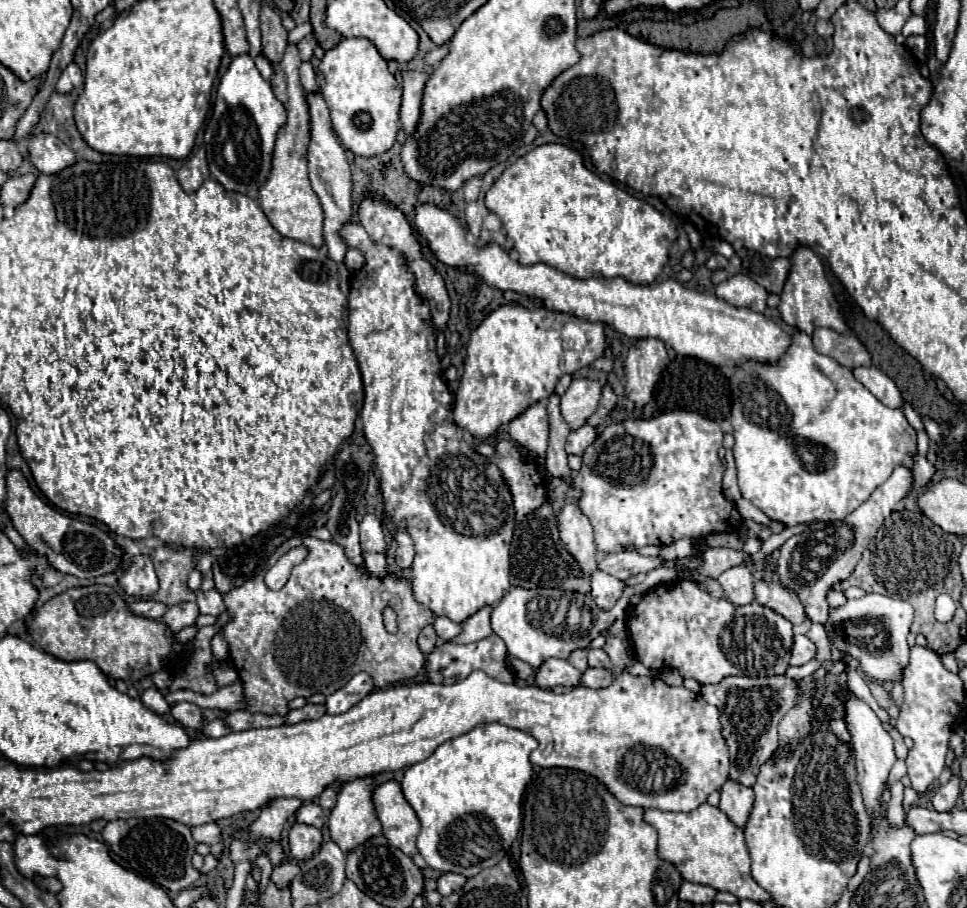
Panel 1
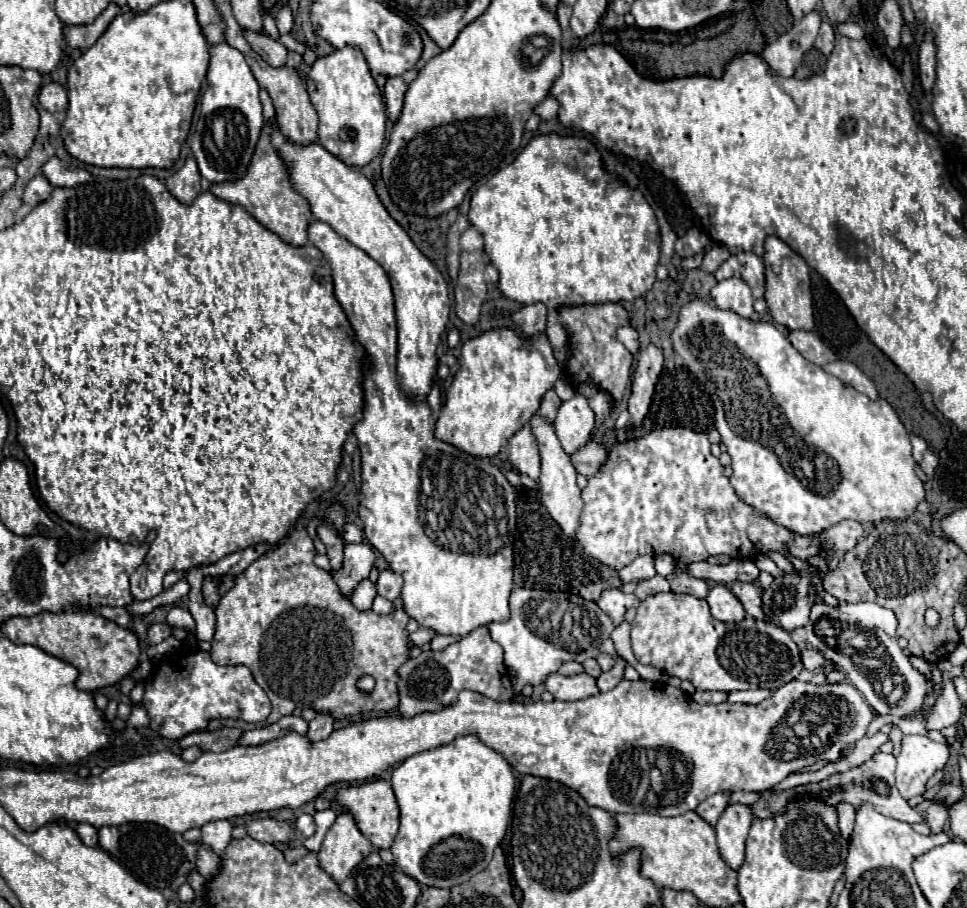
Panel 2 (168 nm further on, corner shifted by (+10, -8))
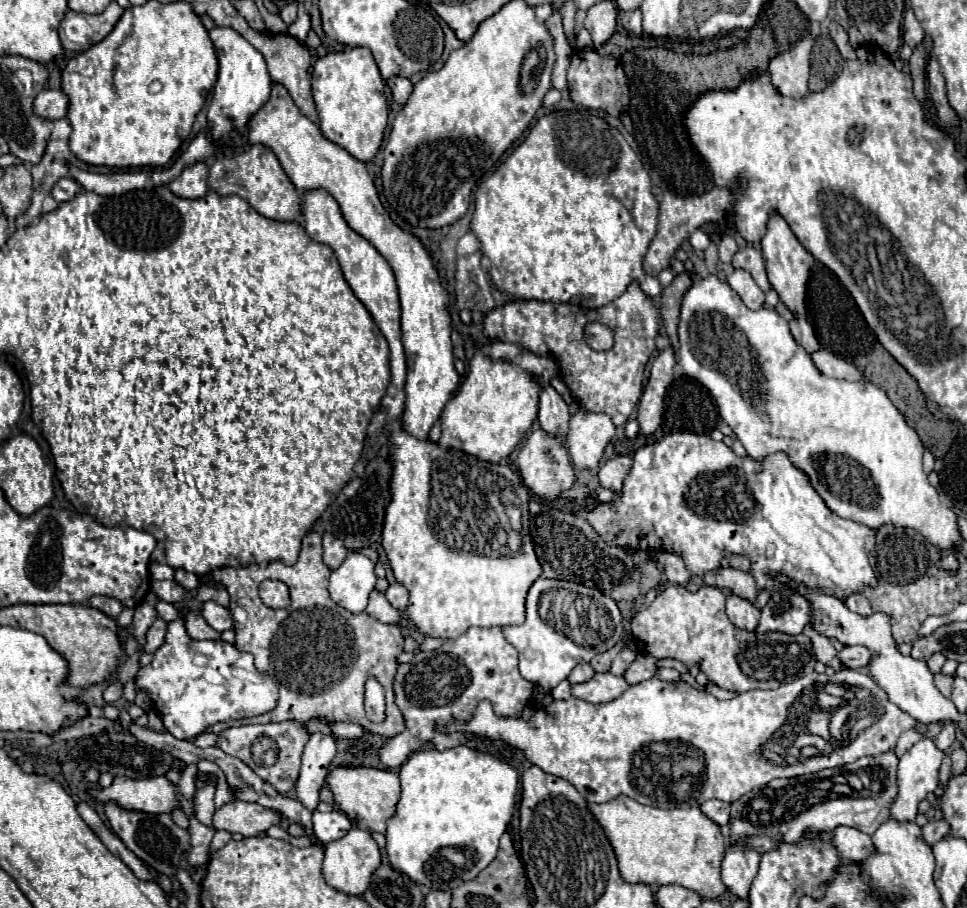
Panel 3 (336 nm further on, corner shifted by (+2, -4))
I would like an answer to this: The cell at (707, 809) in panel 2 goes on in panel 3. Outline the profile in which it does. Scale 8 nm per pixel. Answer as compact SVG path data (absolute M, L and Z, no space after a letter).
M706 800L704 804L700 804L700 810L714 820L718 826L726 826L728 824L728 816L730 816L730 804L722 802L722 800Z

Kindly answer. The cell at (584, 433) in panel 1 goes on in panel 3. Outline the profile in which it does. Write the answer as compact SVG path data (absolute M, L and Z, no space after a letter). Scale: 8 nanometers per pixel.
M616 456L608 462L604 462L598 470L598 478L600 478L600 484L604 488L610 488L612 492L618 492L622 488L622 480L628 472L632 464L632 458L630 456Z

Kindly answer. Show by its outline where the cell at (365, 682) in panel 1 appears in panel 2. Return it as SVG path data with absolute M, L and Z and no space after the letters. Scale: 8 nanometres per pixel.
M318 714L310 724L308 724L308 734L306 738L310 742L326 740L334 730L334 718L330 714Z

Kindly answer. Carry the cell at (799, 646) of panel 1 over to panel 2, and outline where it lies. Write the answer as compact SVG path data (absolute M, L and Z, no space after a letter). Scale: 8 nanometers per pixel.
M808 648L808 650L802 650L802 662L804 662L804 668L814 672L816 668L826 668L826 666L834 666L832 660L828 660L822 652L814 650L814 648Z

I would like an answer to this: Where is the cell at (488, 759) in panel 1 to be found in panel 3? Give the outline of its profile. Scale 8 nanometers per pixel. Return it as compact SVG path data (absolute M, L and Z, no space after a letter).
M460 744L460 746L450 748L450 750L432 748L432 750L414 752L400 768L400 782L402 782L402 796L398 800L396 814L394 814L394 818L388 820L388 828L386 828L386 852L388 852L388 860L390 860L392 868L400 870L410 880L414 880L414 882L418 882L418 884L422 884L430 890L454 890L456 886L476 878L496 858L498 840L506 832L506 828L512 820L512 814L514 814L514 808L516 808L516 794L518 794L518 770L508 760L504 760L502 756L498 756L494 752L486 752L486 750L480 750L480 748L470 748L466 744Z

